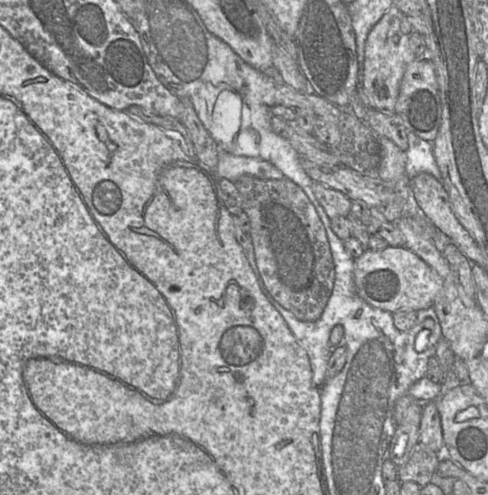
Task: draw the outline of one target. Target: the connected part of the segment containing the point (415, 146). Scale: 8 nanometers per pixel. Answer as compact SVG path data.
M409 131L406 154L406 174L411 180L420 173L429 173L438 181L443 182L442 174L435 160L433 142L424 140Z

